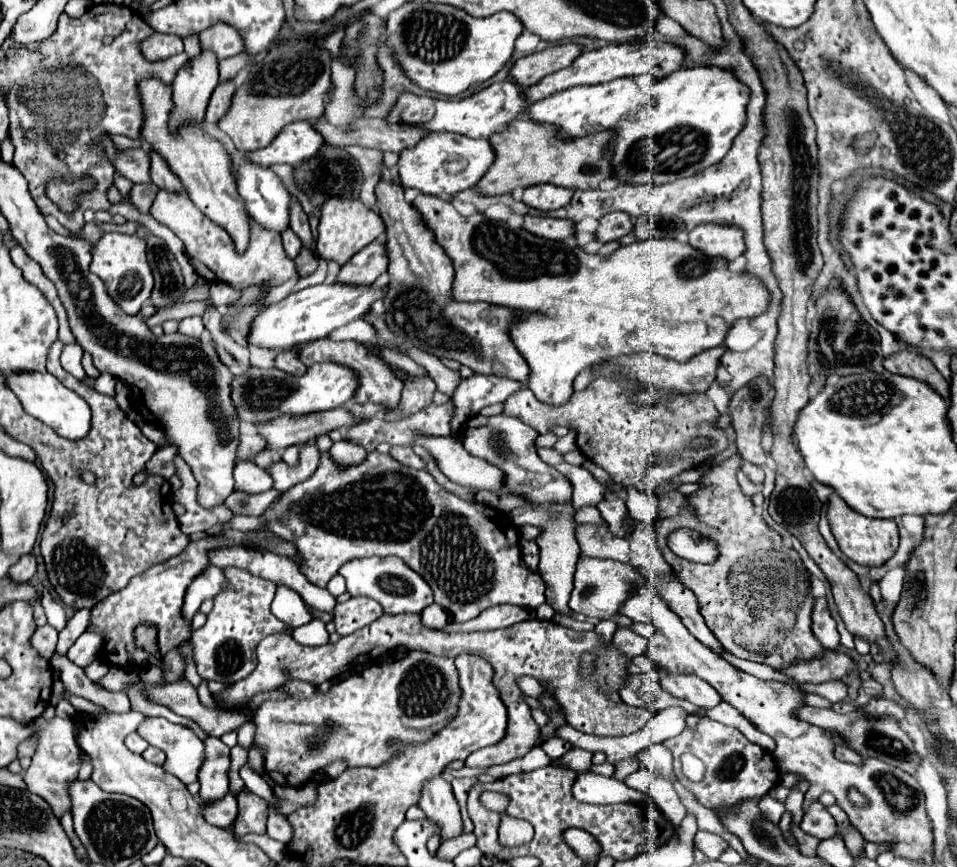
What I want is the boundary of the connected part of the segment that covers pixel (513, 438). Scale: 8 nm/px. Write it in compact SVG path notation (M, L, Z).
M473 416L467 420L461 428L461 442L465 450L477 458L489 460L491 464L497 464L509 476L509 488L517 488L523 496L529 496L529 500L537 500L537 504L549 504L549 502L569 502L573 496L571 482L557 472L553 466L543 462L535 450L533 440L537 434L533 428L521 424L521 420L513 420L511 416Z

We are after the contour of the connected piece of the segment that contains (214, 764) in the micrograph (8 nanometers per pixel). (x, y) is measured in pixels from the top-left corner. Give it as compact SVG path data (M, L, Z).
M205 738L205 756L199 768L199 784L201 792L199 796L203 800L217 800L229 792L229 748L219 738Z

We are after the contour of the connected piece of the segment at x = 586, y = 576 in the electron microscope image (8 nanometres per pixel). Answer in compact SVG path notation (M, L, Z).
M579 560L569 608L573 612L593 616L599 620L615 618L617 608L625 602L625 580L629 580L629 576L633 576L633 580L649 582L645 576L637 576L637 572L629 568L629 564L617 564L615 560L613 562L611 560Z

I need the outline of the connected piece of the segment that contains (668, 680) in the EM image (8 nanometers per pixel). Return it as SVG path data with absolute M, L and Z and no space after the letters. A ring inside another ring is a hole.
M663 676L659 684L671 696L689 700L695 706L711 708L721 702L721 696L717 694L717 690L705 684L705 680L697 680L695 676Z

